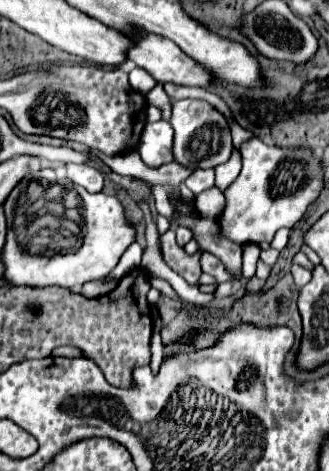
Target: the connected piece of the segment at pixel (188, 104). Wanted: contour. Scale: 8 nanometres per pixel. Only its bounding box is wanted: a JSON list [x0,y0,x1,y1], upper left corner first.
[169,100,231,170]

